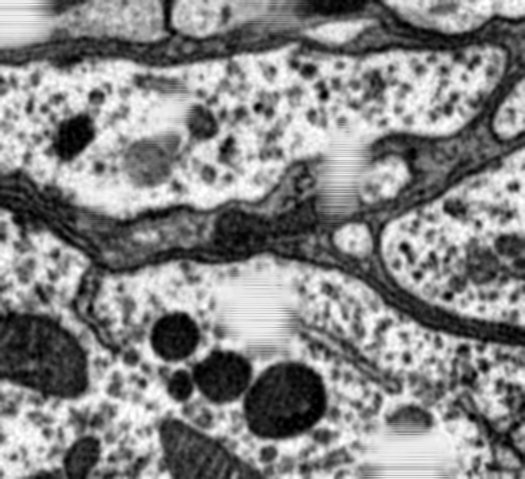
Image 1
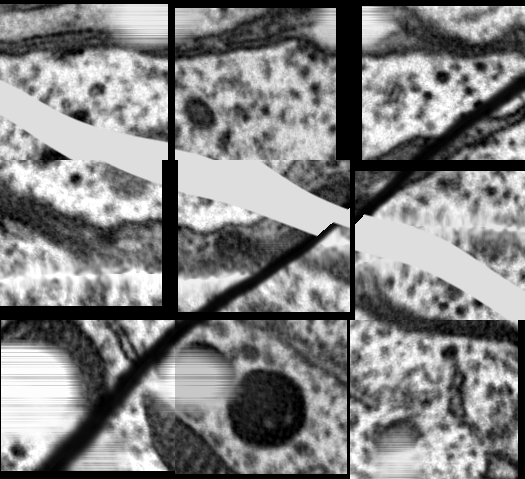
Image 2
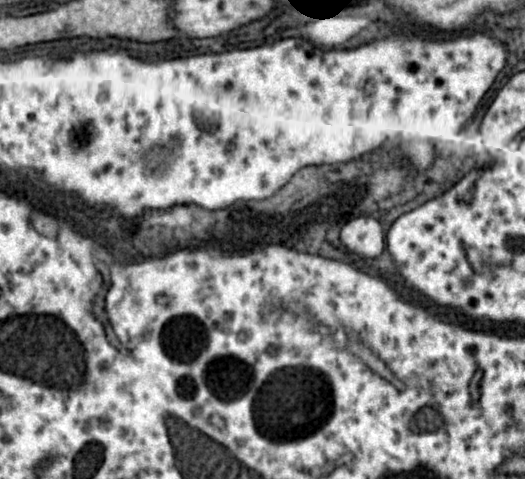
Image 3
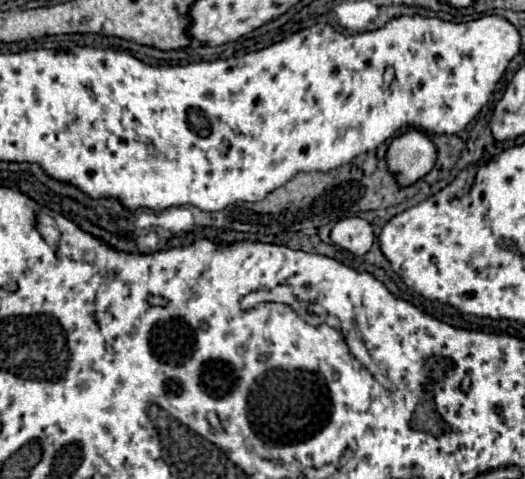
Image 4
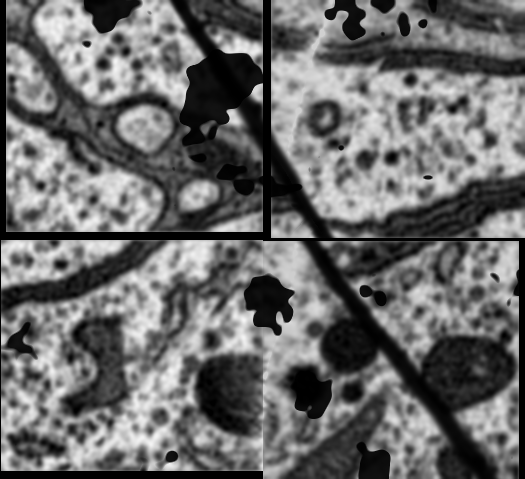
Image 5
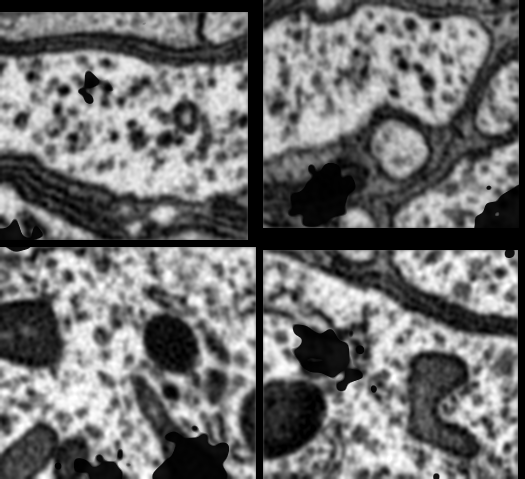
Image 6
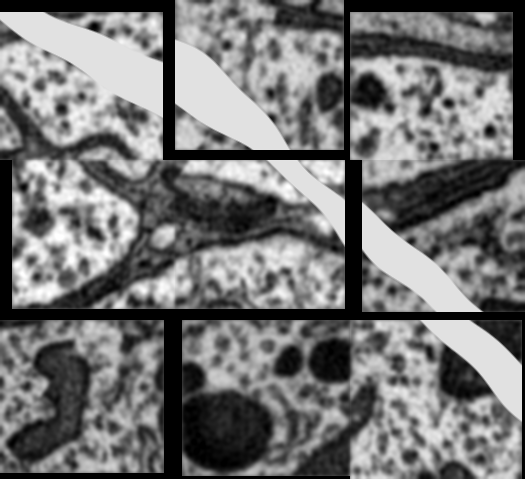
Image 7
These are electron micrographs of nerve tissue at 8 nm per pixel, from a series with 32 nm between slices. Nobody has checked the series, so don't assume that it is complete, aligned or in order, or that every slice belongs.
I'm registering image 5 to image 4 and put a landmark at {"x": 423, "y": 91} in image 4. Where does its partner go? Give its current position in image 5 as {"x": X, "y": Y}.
{"x": 132, "y": 69}

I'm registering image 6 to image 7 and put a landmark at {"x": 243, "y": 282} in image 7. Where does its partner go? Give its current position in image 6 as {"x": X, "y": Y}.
{"x": 248, "y": 276}

